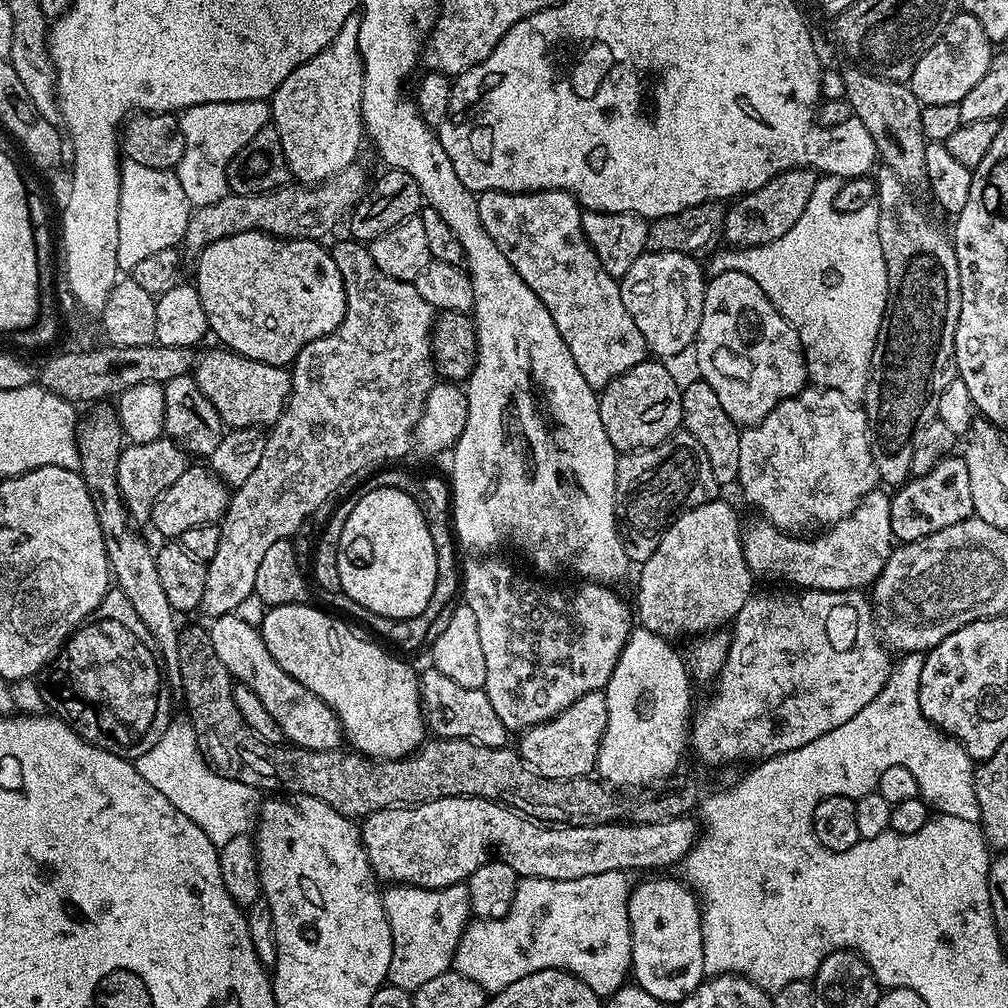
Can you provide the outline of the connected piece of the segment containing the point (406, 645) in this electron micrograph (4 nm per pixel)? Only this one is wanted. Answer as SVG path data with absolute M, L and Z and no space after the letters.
M382 468L376 473L373 473L372 475L374 476L356 487L354 492L346 500L342 500L336 508L340 512L351 513L354 507L358 506L358 502L367 496L367 494L370 494L371 491L384 488L396 488L406 494L410 494L416 503L418 503L418 508L422 510L423 517L426 518L426 524L429 527L430 538L434 541L435 557L438 558L438 574L435 575L434 594L431 595L426 610L422 611L421 614L415 615L414 618L409 618L408 624L400 624L400 650L408 652L409 650L420 647L423 643L424 645L427 643L437 622L453 603L452 598L455 594L457 597L459 593L460 568L458 564L456 566L456 548L458 549L458 546L451 517L451 489L449 483L445 479L443 481L438 476L418 476L404 470L390 469L391 468Z

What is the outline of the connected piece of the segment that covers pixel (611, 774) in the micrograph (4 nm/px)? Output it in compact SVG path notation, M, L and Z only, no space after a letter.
M633 627L608 687L603 689L608 717L594 772L613 789L644 790L655 785L655 780L666 779L679 766L684 747L689 747L694 684L685 657L668 644L663 636Z

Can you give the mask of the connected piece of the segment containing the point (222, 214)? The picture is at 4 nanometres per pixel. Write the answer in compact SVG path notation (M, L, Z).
M359 163L346 166L344 172L334 174L330 179L323 180L321 184L305 186L299 182L289 183L287 186L275 188L268 192L238 193L233 191L227 196L218 198L218 202L210 202L210 206L202 206L195 209L188 219L186 234L182 241L183 247L189 248L192 254L199 254L206 246L210 246L216 240L227 236L233 236L239 232L267 232L273 236L279 236L282 240L314 240L323 241L327 232L332 232L351 213L352 209L364 199L366 189L370 184L370 176L360 169Z

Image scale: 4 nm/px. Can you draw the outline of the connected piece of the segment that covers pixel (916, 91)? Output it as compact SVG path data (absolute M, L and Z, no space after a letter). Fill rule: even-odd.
M962 10L951 20L938 42L919 59L908 81L909 88L922 106L959 104L986 74L993 55L993 41L986 36L978 18Z

